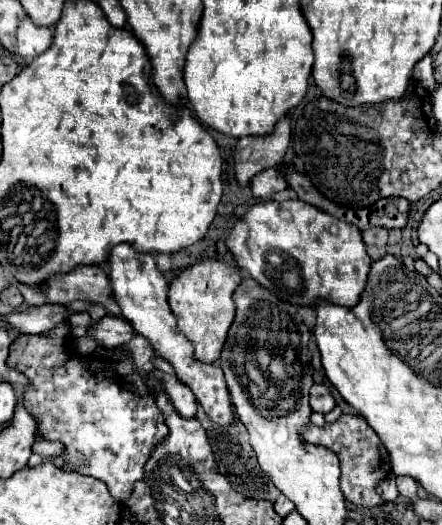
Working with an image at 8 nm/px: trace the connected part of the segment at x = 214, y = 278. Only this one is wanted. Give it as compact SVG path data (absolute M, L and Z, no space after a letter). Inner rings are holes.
M206 259L202 263L196 263L184 269L170 283L168 301L170 301L172 313L178 319L178 329L194 343L196 359L202 359L204 363L214 363L220 357L222 345L226 341L228 329L236 313L232 293L240 285L240 281L242 277L234 263L222 261L222 259Z

